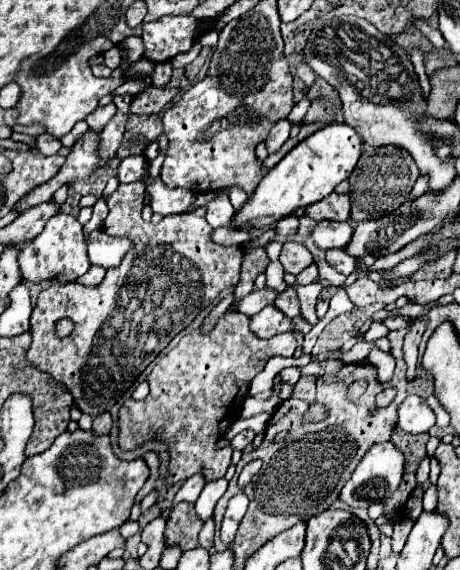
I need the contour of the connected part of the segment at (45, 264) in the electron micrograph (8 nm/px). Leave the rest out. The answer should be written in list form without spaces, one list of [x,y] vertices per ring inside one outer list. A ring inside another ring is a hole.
[[[59,213],[51,217],[43,229],[43,233],[31,241],[31,245],[25,245],[19,255],[19,269],[21,269],[21,279],[39,283],[39,281],[59,281],[59,283],[71,283],[77,281],[77,277],[85,275],[87,269],[91,267],[89,257],[87,257],[87,243],[83,235],[81,223],[67,213]]]

